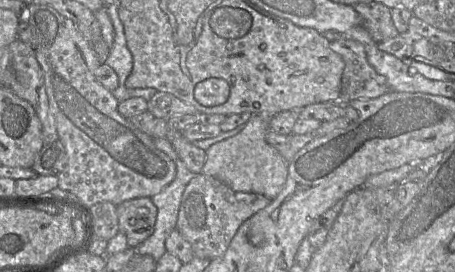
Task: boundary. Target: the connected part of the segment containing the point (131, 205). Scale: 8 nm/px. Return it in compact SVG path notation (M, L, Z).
M139 197L117 205L119 231L127 237L128 246L137 248L155 230L158 208L149 197Z

